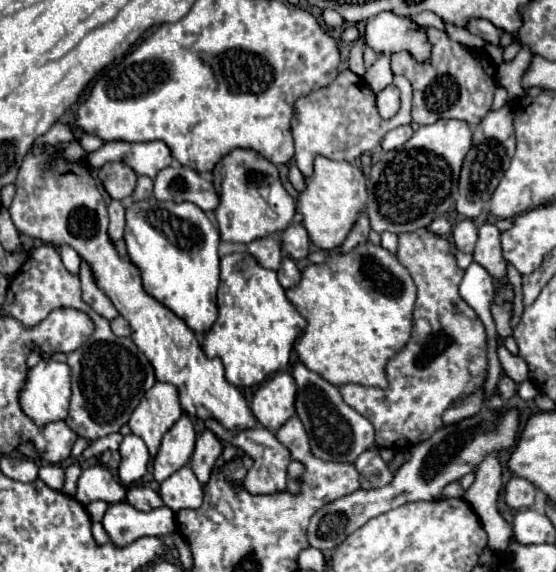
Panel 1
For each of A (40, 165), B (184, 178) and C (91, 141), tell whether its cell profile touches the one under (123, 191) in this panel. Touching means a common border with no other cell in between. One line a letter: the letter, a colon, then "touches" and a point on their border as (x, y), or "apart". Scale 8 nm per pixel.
A: touches (101, 188)
B: apart
C: apart

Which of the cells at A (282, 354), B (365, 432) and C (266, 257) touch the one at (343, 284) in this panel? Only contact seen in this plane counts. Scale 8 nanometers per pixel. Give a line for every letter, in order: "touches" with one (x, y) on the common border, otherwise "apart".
A: touches (301, 315)
B: touches (316, 373)
C: apart

